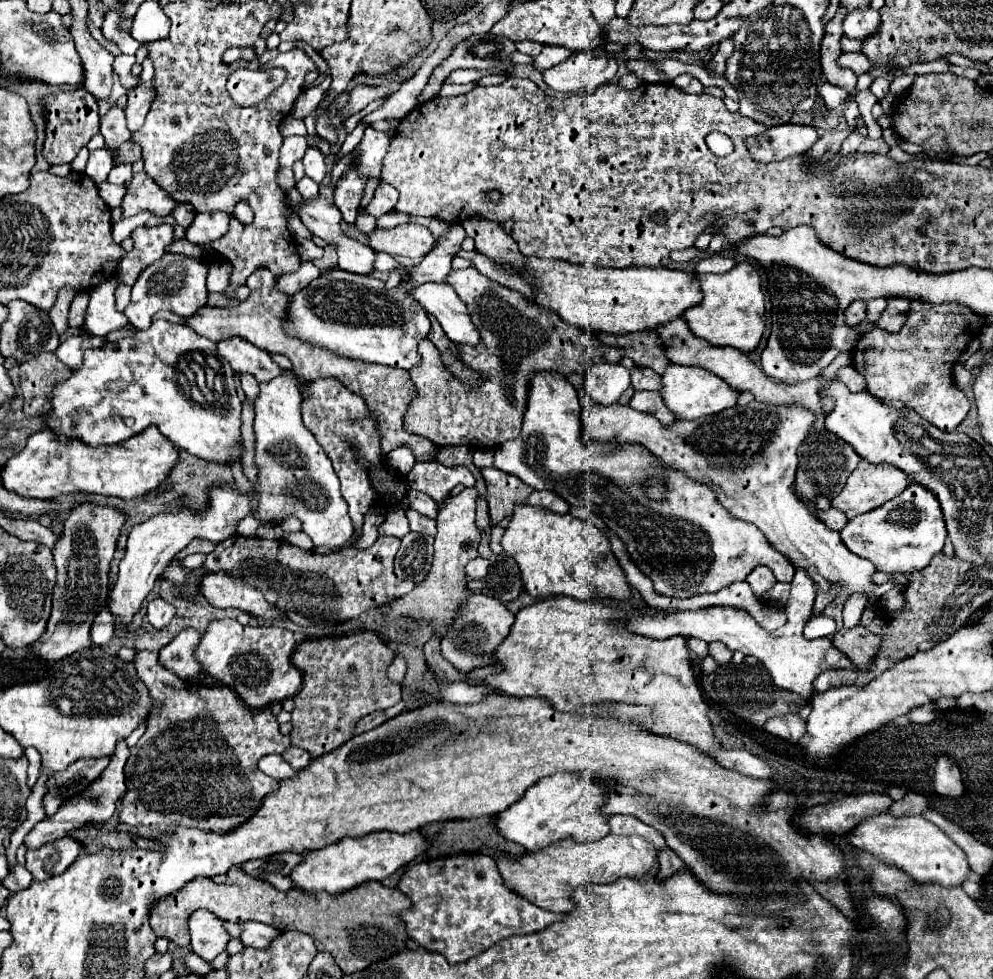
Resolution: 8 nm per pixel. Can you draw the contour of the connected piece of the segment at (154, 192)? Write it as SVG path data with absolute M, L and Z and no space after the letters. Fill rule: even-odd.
M143 161L133 163L133 179L127 187L127 195L121 201L123 217L137 215L141 211L151 211L153 215L165 217L173 213L177 207L177 201L169 197L149 175L143 171Z

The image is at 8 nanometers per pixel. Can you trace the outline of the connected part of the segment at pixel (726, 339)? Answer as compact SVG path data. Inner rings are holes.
M743 261L729 273L721 275L697 275L703 291L703 301L685 311L685 321L695 337L705 339L715 347L735 347L739 351L757 349L765 331L765 299L761 291L759 271Z

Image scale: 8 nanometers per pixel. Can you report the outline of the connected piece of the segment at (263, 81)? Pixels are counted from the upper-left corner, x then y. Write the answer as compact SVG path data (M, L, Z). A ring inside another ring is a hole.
M237 69L227 79L227 91L239 105L257 105L279 85L279 69Z

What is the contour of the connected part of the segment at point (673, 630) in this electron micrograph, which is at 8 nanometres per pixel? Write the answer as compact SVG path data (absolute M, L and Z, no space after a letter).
M797 571L793 577L791 595L789 595L789 621L775 631L765 631L745 609L739 609L739 607L705 607L697 611L661 613L659 609L653 609L645 603L615 603L615 605L629 613L629 629L633 633L641 633L645 637L657 637L657 639L683 635L683 637L697 637L707 643L719 641L727 645L731 651L741 651L745 655L757 657L771 673L777 687L793 691L805 699L811 699L815 695L813 681L825 669L853 669L853 671L857 669L839 649L835 651L833 641L829 637L821 637L821 639L803 637L803 627L811 617L813 601L815 601L813 581L809 581L809 577L805 577L803 571Z

